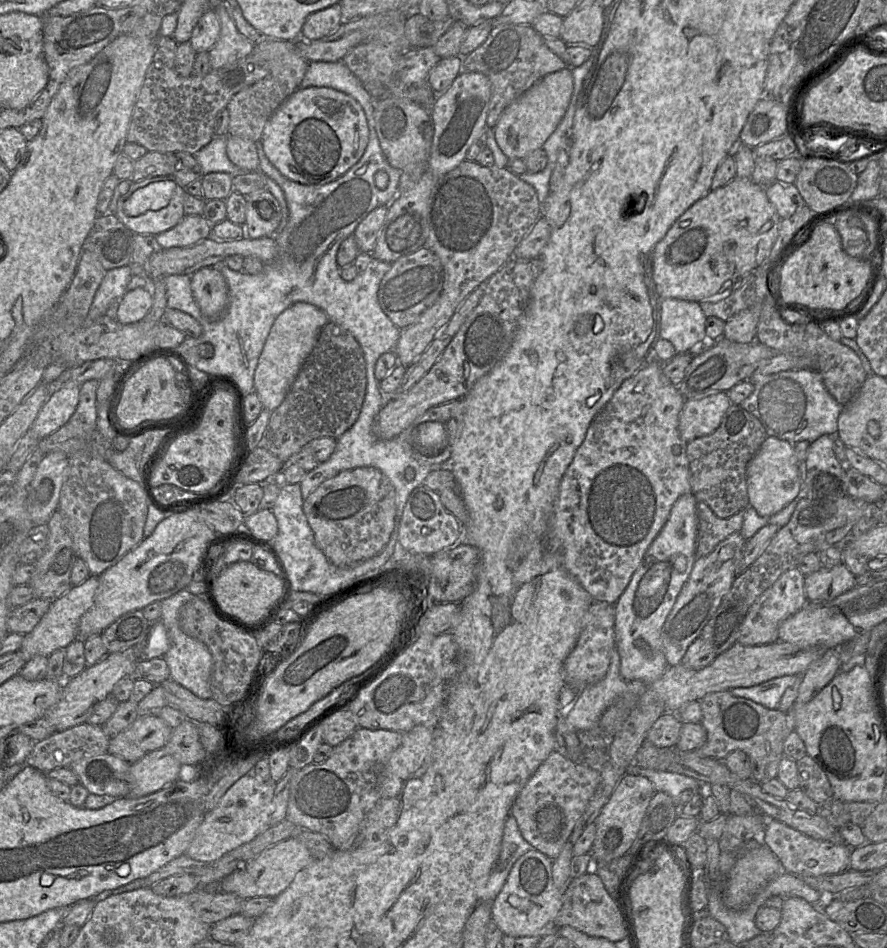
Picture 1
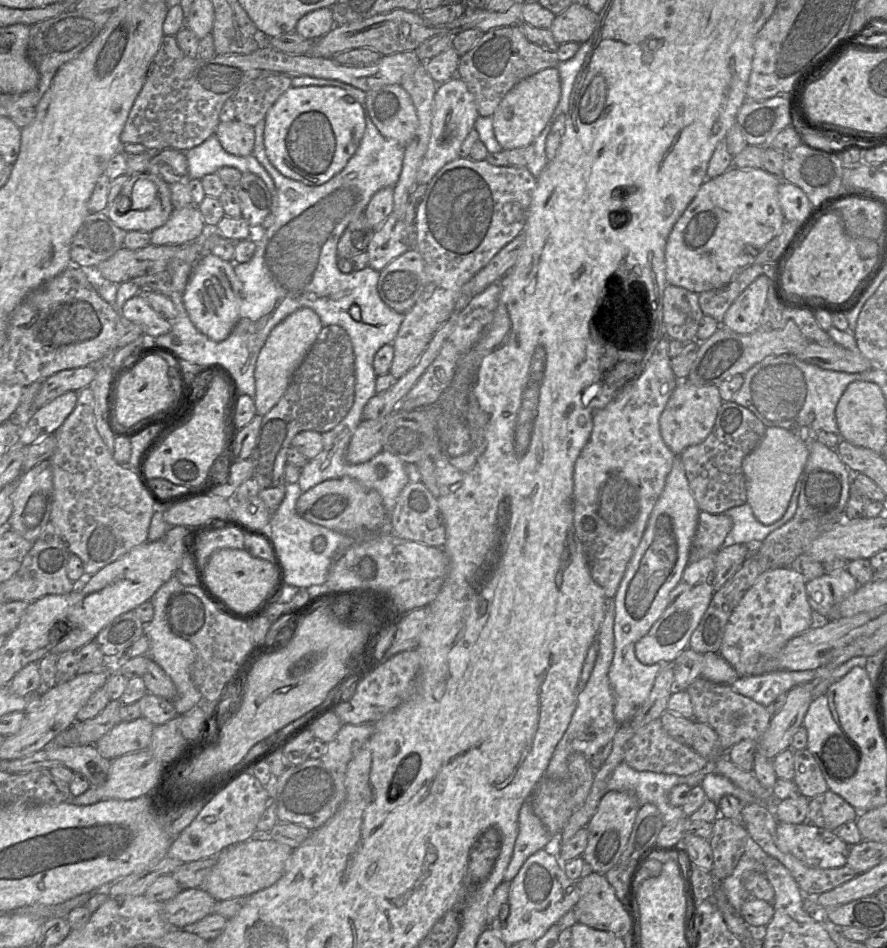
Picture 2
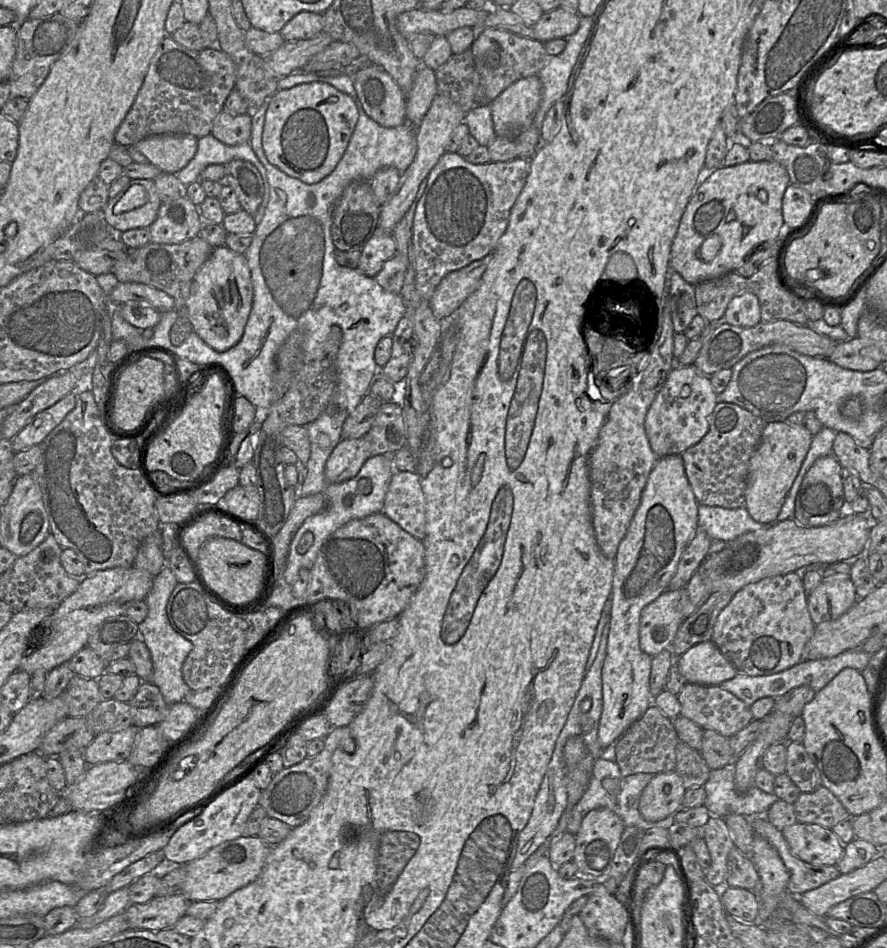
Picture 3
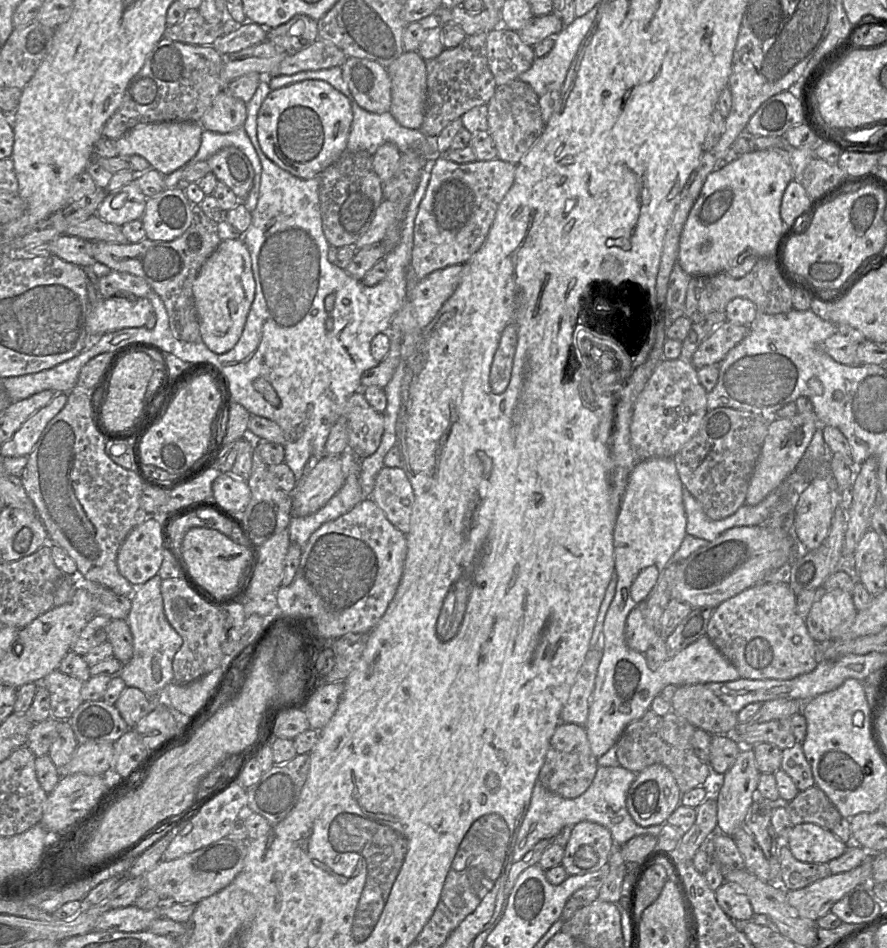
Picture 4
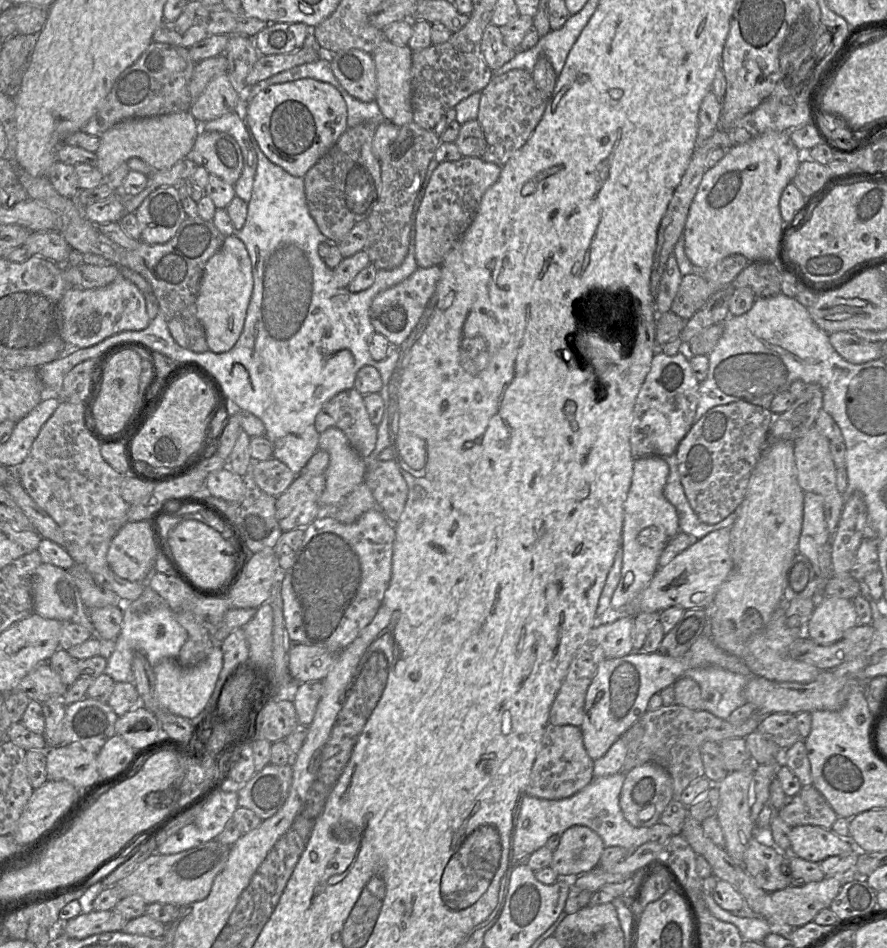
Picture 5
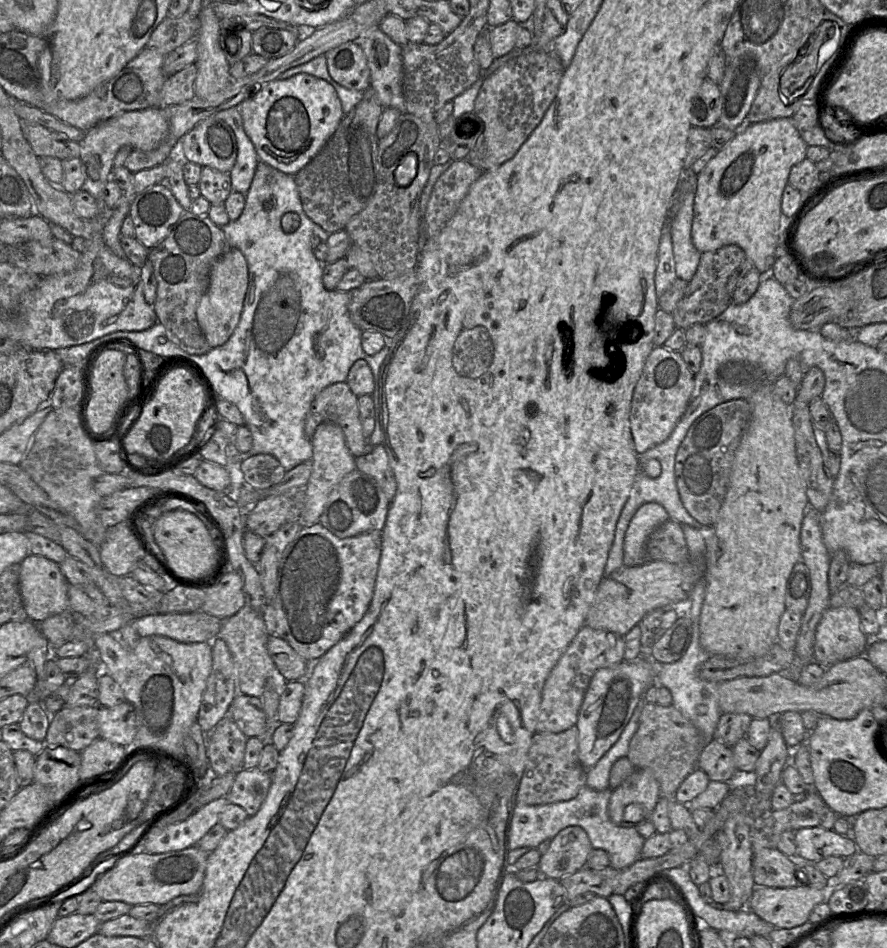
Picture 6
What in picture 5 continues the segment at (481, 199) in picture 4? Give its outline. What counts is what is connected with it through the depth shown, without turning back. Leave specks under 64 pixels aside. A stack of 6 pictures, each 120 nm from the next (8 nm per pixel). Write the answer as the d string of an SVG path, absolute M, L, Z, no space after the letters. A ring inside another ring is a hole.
M462 157L456 161L440 162L436 167L421 200L415 221L415 259L417 267L439 265L446 254L461 239L472 223L485 191L499 178L501 166L486 162L480 157Z

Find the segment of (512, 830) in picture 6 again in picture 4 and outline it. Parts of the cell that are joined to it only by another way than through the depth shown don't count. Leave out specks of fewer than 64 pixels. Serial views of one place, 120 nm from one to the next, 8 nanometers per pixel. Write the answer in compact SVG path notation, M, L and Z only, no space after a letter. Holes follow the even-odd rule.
M620 765L617 767L598 766L595 777L588 789L580 796L567 799L545 789L536 781L529 807L523 817L513 850L512 862L518 862L533 846L542 839L552 839L560 830L568 825L582 821L590 821L606 827L615 845L623 845L635 836L651 834L657 837L663 824L642 827L630 816L626 807L626 798L637 773Z

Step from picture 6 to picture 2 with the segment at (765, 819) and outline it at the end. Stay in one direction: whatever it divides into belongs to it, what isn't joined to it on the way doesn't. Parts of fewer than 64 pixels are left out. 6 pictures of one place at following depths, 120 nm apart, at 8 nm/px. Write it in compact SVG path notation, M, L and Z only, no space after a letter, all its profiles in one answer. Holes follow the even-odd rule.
M829 789L808 801L806 822L834 831L848 821L856 821L859 813L842 797Z

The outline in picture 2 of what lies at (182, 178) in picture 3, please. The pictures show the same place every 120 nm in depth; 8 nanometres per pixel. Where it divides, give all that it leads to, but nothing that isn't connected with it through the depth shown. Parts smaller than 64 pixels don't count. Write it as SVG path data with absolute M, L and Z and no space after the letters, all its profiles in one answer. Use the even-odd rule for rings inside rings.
M212 135L207 138L203 143L198 146L193 147L192 149L185 152L185 156L188 161L188 177L189 179L202 179L207 174L215 174L216 171L224 166L229 166L236 168L240 172L251 172L253 174L258 175L266 184L268 190L271 194L271 211L270 213L275 213L278 207L278 193L275 188L275 184L273 179L267 172L267 170L263 167L261 163L253 156L236 156L233 154L227 153L223 147L221 146L216 135Z

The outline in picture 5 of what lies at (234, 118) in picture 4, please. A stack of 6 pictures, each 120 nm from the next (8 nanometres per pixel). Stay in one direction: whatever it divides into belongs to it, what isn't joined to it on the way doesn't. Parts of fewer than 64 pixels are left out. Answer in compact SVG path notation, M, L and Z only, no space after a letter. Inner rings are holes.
M227 73L215 77L193 101L190 111L199 124L234 112L240 95L234 89Z

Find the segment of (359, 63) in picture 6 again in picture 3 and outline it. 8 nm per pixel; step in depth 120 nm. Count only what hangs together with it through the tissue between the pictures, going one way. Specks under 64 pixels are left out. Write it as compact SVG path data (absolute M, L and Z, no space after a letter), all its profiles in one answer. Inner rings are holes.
M366 64L352 78L364 112L370 118L387 128L407 123L406 94L384 69Z

